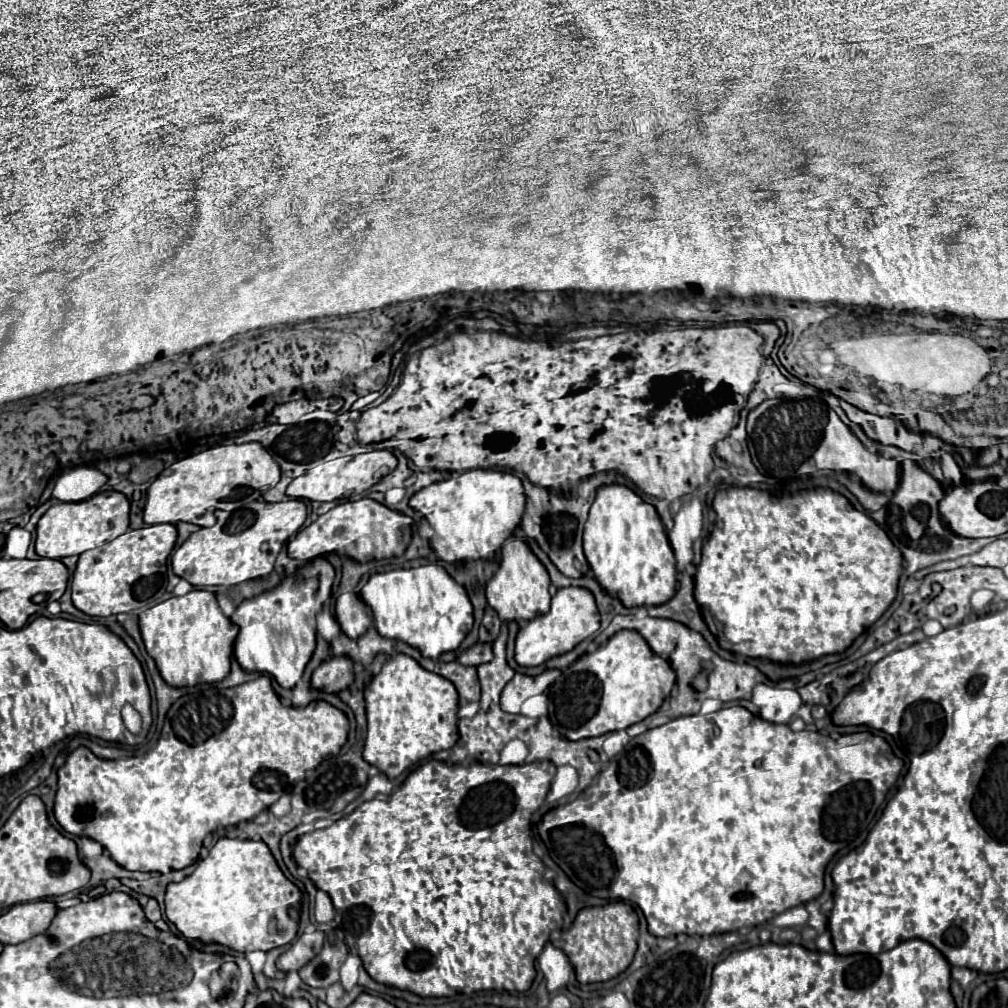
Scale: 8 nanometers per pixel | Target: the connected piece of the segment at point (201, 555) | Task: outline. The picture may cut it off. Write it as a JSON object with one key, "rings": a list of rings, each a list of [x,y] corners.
{"rings":[[[286,500],[286,502],[250,502],[244,508],[238,508],[234,512],[216,510],[216,524],[210,528],[200,528],[198,532],[190,534],[190,538],[172,554],[172,570],[188,580],[194,586],[234,586],[246,580],[264,578],[272,572],[274,560],[284,546],[284,542],[300,530],[300,526],[306,520],[306,504],[302,500]]]}

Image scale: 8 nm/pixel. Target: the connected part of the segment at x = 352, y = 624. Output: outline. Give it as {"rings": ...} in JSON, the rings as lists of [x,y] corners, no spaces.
{"rings":[[[346,592],[346,594],[338,596],[336,620],[342,628],[342,632],[350,638],[358,638],[360,634],[364,634],[364,630],[368,630],[374,624],[370,606],[364,604],[360,594],[356,594],[356,592]]]}

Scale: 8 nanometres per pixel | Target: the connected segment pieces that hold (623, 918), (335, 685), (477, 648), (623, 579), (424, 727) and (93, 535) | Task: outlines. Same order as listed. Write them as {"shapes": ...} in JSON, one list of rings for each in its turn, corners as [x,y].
{"shapes":[[[[610,902],[604,906],[582,908],[572,922],[572,928],[564,932],[554,944],[568,956],[576,976],[582,984],[604,982],[624,972],[636,952],[638,938],[638,914],[628,902]]],[[[328,658],[324,660],[312,674],[312,686],[324,692],[334,692],[338,694],[340,690],[348,688],[354,682],[354,670],[352,662],[348,658]]],[[[476,642],[474,646],[470,646],[468,650],[464,650],[460,656],[458,656],[458,662],[464,664],[464,666],[480,666],[484,662],[490,662],[492,660],[492,644],[488,642]]],[[[610,484],[610,486],[600,486],[596,500],[590,508],[590,516],[584,524],[584,554],[594,570],[596,580],[600,586],[618,596],[626,608],[634,606],[658,606],[664,604],[672,598],[676,592],[676,560],[664,530],[664,524],[656,512],[656,508],[648,502],[644,502],[632,488],[620,486],[620,484]]],[[[396,654],[364,690],[368,734],[364,760],[384,772],[390,780],[420,760],[448,750],[458,742],[458,692],[440,674],[424,670],[414,658]]],[[[104,490],[80,502],[58,502],[48,508],[36,526],[36,554],[44,558],[64,558],[98,548],[128,530],[128,512],[128,498],[116,490]]]]}

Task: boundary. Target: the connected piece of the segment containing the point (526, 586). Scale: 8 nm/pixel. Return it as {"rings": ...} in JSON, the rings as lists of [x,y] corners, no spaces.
{"rings":[[[510,538],[504,542],[500,568],[486,584],[486,598],[504,622],[526,622],[550,610],[550,576],[524,540]]]}

